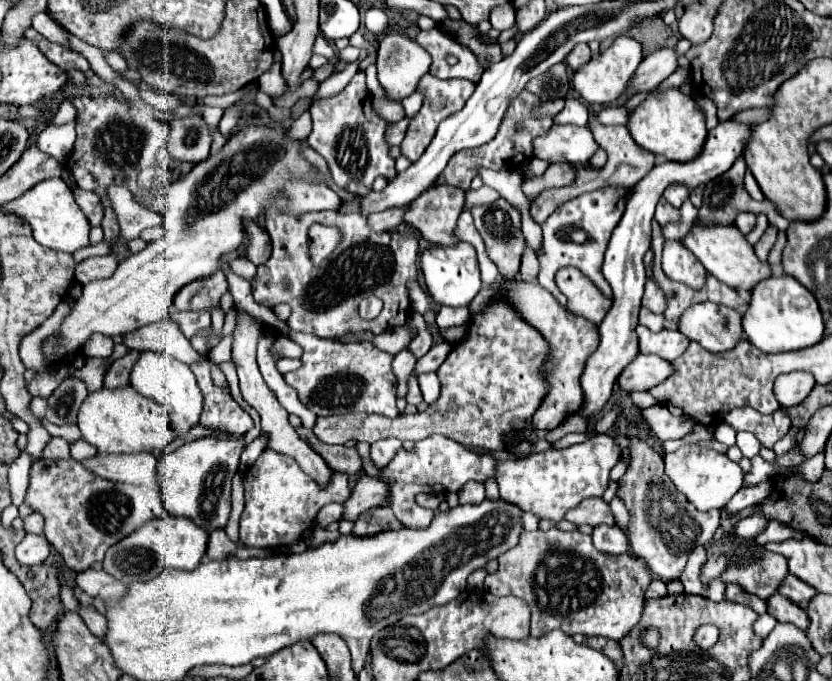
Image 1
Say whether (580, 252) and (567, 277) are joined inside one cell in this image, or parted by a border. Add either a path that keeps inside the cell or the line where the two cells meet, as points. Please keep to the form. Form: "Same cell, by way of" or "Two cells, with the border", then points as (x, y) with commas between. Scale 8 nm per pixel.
Two cells, with the border (565, 307), (567, 305), (567, 298), (560, 292), (555, 281), (556, 274), (563, 267), (575, 266), (608, 296)

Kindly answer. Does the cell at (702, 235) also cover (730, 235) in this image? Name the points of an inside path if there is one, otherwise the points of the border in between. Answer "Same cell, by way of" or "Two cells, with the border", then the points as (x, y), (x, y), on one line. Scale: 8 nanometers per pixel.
Same cell, by way of (716, 235)

